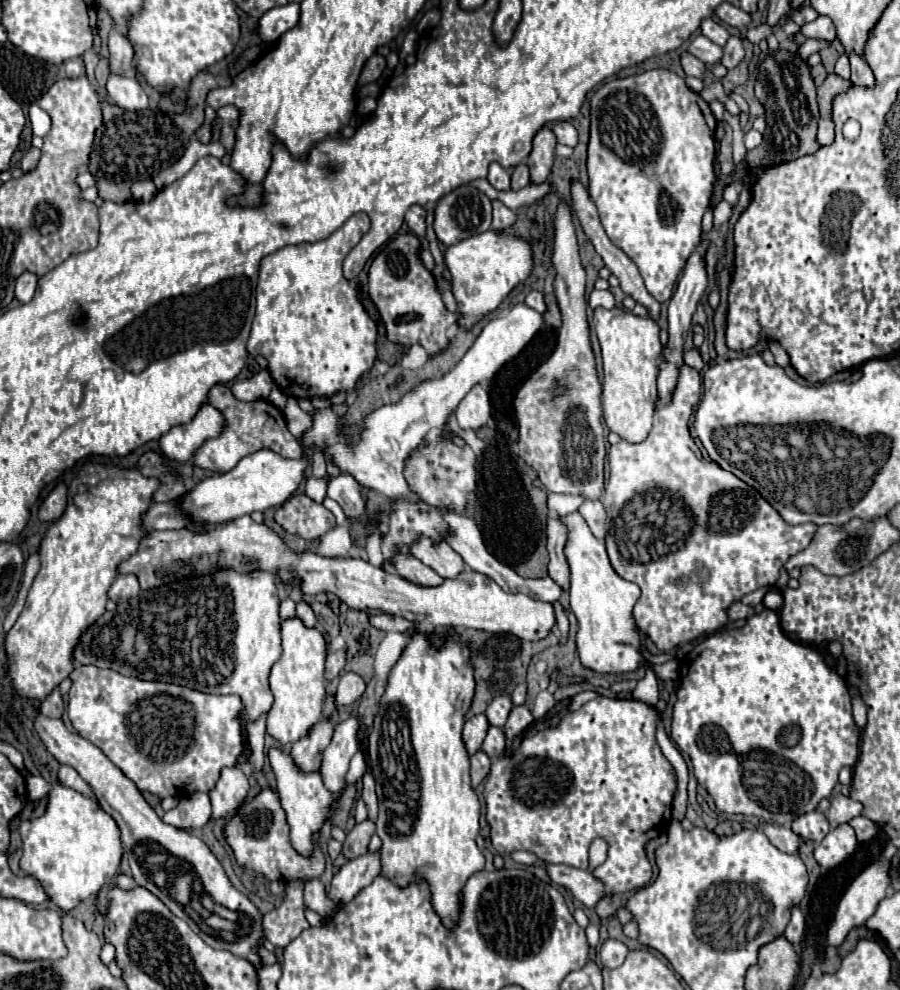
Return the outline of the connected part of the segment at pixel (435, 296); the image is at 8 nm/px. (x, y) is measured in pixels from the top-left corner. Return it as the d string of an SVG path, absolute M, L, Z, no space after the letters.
M412 233L398 235L388 241L374 257L368 271L368 293L380 311L386 325L386 335L392 343L400 345L424 345L430 353L438 353L446 347L446 329L456 323L456 315L450 313L436 289L434 275L420 261L420 239Z

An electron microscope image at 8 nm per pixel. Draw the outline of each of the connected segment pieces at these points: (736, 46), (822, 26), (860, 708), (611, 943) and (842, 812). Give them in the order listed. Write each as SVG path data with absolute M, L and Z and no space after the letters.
M732 35L732 37L728 39L728 43L724 45L724 57L722 57L720 63L722 63L726 69L732 69L732 67L736 67L742 59L744 59L744 45L742 45L742 39Z
M818 17L816 21L806 23L802 27L802 35L808 39L820 39L820 41L828 41L828 43L832 43L836 39L834 25L828 17Z
M860 697L852 698L852 714L855 724L863 731L867 723L867 709Z
M608 939L608 941L604 941L604 945L600 949L600 963L604 967L612 969L612 967L618 967L620 963L624 963L626 955L628 955L628 947L624 943L620 943L616 939Z
M838 795L838 797L832 797L832 807L828 809L826 817L830 821L830 827L838 827L838 825L850 823L850 819L862 815L862 809L864 809L864 805L860 801L854 801L846 795Z

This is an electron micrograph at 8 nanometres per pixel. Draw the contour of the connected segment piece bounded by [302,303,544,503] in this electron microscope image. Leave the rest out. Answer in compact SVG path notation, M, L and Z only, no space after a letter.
M524 303L514 305L506 315L486 323L474 345L448 375L444 375L442 379L424 381L418 389L406 393L396 405L384 405L370 413L364 421L366 429L356 445L346 445L346 441L340 437L340 431L336 429L338 417L330 409L314 413L314 425L304 433L302 445L318 445L322 451L330 451L342 471L348 471L358 483L376 489L392 501L408 499L408 503L416 503L416 495L412 495L412 489L404 479L404 459L408 459L410 451L420 445L430 429L442 429L446 425L456 405L476 383L484 383L506 361L514 359L528 345L532 335L538 333L542 323L544 321L538 311L526 307Z

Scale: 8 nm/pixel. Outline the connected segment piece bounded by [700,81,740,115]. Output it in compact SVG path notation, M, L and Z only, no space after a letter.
M714 81L714 83L710 83L702 93L700 93L700 97L706 101L706 103L710 103L710 101L720 101L732 115L738 115L740 113L740 109L738 109L738 105L726 95L726 91L724 91L724 87L722 87L722 83L720 81Z

